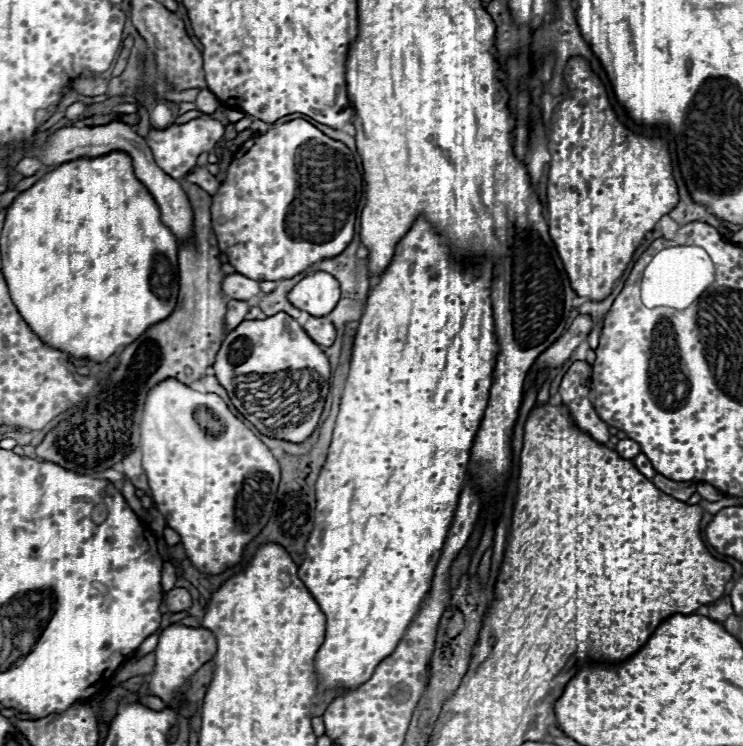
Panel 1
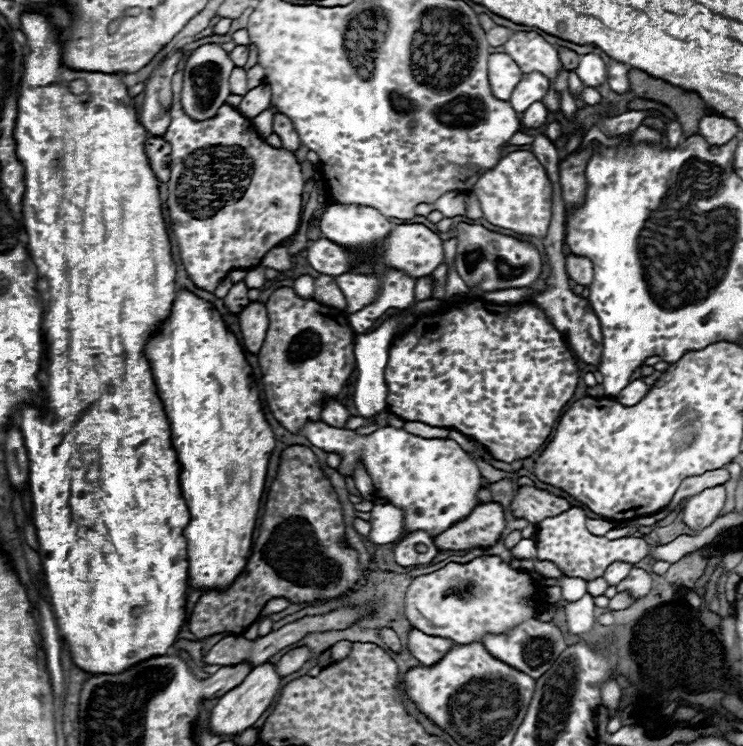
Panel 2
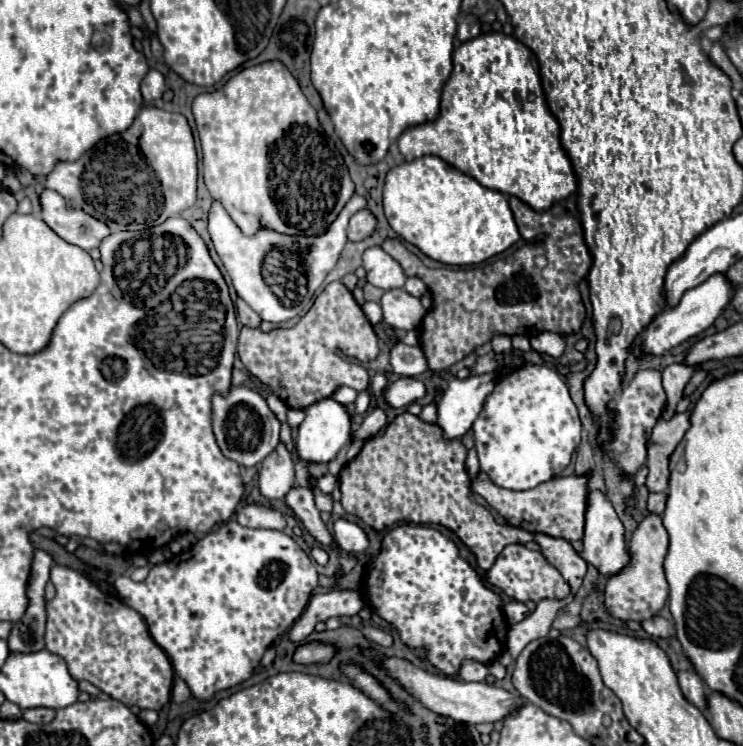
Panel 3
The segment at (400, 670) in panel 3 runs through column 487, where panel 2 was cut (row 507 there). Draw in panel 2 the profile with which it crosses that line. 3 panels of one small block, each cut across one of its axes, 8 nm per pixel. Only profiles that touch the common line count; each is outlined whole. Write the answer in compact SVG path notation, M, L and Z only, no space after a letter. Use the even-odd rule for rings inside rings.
M724 486L706 488L700 494L690 496L690 500L686 500L682 508L682 522L694 532L702 532L720 516L724 502L726 502Z

